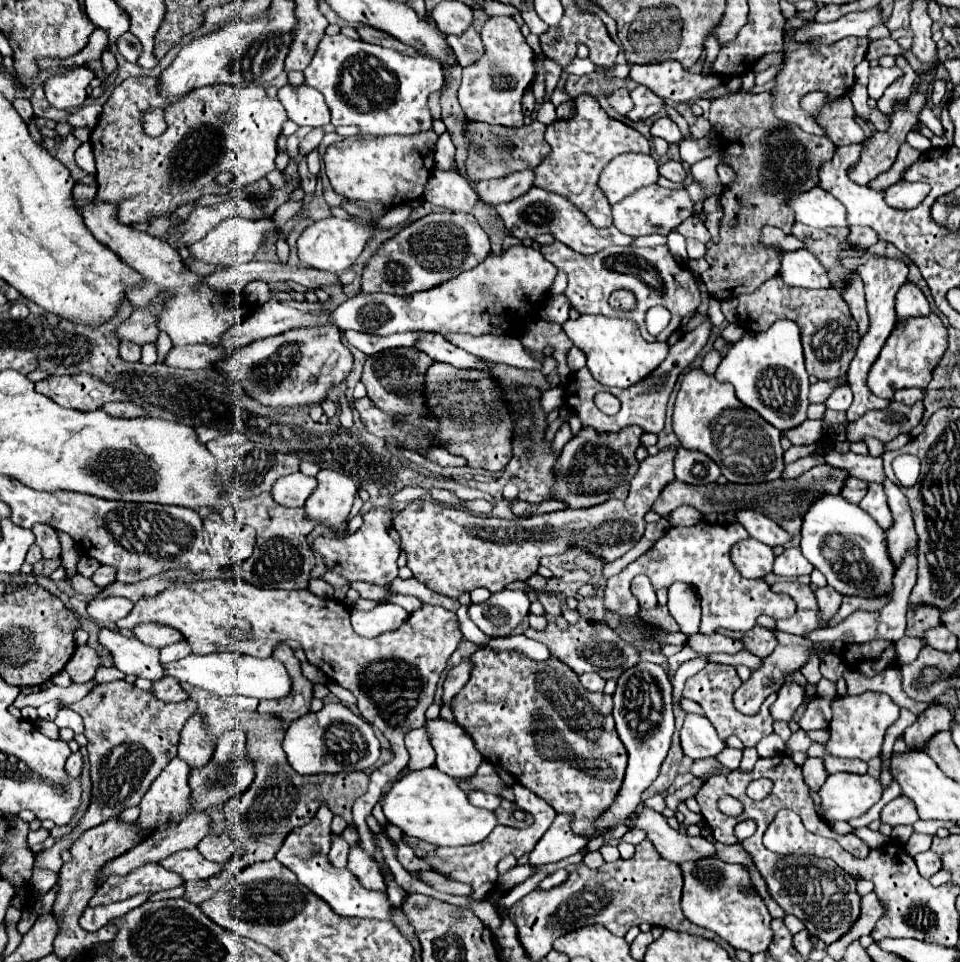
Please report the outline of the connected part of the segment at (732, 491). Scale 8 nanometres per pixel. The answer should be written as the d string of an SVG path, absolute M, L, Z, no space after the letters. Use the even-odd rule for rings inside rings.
M822 464L822 466L810 468L808 472L804 472L802 476L798 476L794 480L772 480L772 482L754 484L754 486L732 484L732 482L728 482L728 484L716 484L714 482L710 486L704 486L704 488L694 488L690 484L682 484L680 480L672 480L670 484L666 484L666 488L658 496L656 504L652 506L652 510L658 512L660 516L668 516L674 508L684 506L684 504L698 508L702 514L730 512L730 508L754 508L754 510L770 516L780 528L790 532L790 536L796 536L796 534L800 534L802 514L810 506L810 500L814 500L822 492L838 494L844 480L846 480L846 476L848 474L844 470L836 470L836 468L828 466L828 464Z

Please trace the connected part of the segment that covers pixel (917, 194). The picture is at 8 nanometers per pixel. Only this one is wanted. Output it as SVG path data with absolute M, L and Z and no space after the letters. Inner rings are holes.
M898 180L896 184L884 190L884 196L886 196L886 204L902 210L912 210L928 196L928 192L930 192L930 186L924 182Z

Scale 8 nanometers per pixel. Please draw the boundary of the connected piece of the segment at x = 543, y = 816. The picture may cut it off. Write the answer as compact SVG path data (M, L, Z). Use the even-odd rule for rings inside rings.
M526 790L526 794L532 796L532 816L534 816L534 822L532 826L524 828L524 830L518 830L518 828L510 828L510 826L496 826L490 836L478 844L472 844L472 846L462 846L462 848L436 848L432 852L428 852L424 856L424 862L430 864L432 868L436 868L436 872L444 874L448 880L456 880L456 882L464 882L468 886L472 886L472 894L470 894L470 900L474 902L482 902L486 900L488 892L494 888L496 884L496 866L498 862L506 856L506 854L514 854L516 858L528 854L534 850L536 842L544 836L544 832L550 828L556 812L550 804L546 804L542 798L538 798L536 794L532 794L530 790Z

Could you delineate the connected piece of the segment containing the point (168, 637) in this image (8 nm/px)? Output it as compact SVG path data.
M142 624L138 628L134 628L134 636L154 648L164 648L168 644L174 644L178 640L182 640L182 636L178 634L178 630L168 628L168 626L158 626L158 624Z

